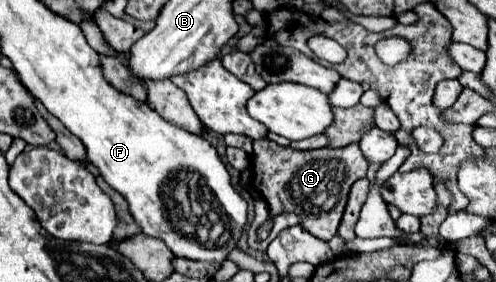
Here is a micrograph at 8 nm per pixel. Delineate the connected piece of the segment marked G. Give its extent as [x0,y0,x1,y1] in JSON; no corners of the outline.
[251,138,367,242]

